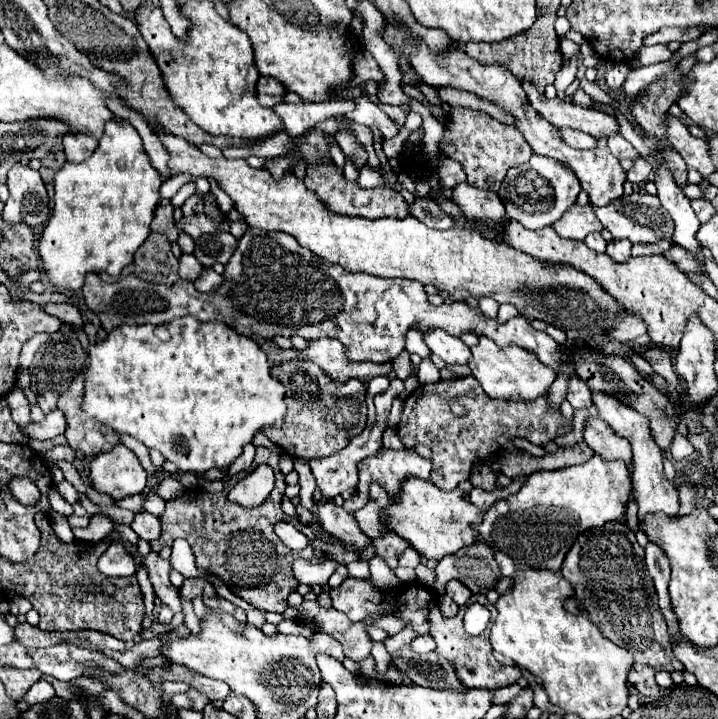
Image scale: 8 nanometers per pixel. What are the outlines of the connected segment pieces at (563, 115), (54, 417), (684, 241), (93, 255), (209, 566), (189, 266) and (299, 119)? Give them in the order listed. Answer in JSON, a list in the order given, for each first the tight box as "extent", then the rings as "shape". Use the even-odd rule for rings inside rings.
[{"extent":[522,80,618,138],"shape":[[[522,80],[522,88],[528,96],[528,104],[536,110],[536,114],[544,116],[544,120],[548,120],[554,128],[574,128],[596,138],[600,134],[610,136],[610,132],[618,132],[618,122],[614,116],[608,116],[596,108],[580,108],[558,98],[548,100],[542,92],[536,90],[534,84],[528,84],[528,80]]]},{"extent":[20,410,64,440],"shape":[[[52,410],[42,422],[30,422],[20,426],[20,432],[28,440],[52,440],[64,432],[64,416],[60,410]]]},{"extent":[656,154,702,254],"shape":[[[662,154],[658,158],[658,170],[656,170],[656,188],[658,188],[658,198],[662,206],[670,212],[676,228],[674,228],[674,242],[680,244],[682,248],[700,254],[702,246],[696,240],[696,232],[700,228],[700,222],[690,206],[690,200],[682,194],[678,188],[666,160],[662,160]]]},{"extent":[38,120,162,292],"shape":[[[110,120],[106,124],[104,136],[100,138],[98,148],[94,154],[84,162],[66,162],[62,170],[56,172],[54,178],[54,208],[48,224],[42,230],[38,242],[38,254],[42,258],[44,274],[54,288],[78,292],[84,286],[86,274],[98,274],[100,270],[108,272],[110,276],[118,276],[124,266],[132,262],[134,252],[138,246],[148,238],[150,222],[154,218],[156,204],[160,200],[160,184],[162,178],[152,168],[150,158],[142,148],[140,136],[126,120]]]},{"extent":[152,448,302,612],"shape":[[[256,448],[254,462],[270,464],[276,476],[274,490],[270,492],[268,500],[260,504],[260,508],[244,508],[240,504],[228,502],[228,488],[220,492],[186,488],[184,494],[168,500],[166,512],[160,516],[162,536],[152,542],[152,548],[162,550],[164,546],[172,546],[176,538],[184,538],[194,550],[196,566],[216,574],[232,590],[232,594],[246,600],[256,610],[284,612],[288,606],[288,594],[298,588],[298,582],[292,576],[292,562],[302,554],[284,546],[274,534],[274,524],[288,520],[280,508],[286,484],[284,474],[278,468],[278,460],[280,456],[270,448]]]},{"extent":[180,254,204,282],"shape":[[[182,254],[182,258],[180,258],[180,278],[182,278],[182,280],[194,282],[194,280],[200,276],[202,270],[204,270],[204,266],[202,266],[194,256]]]},{"extent":[274,100,354,136],"shape":[[[324,100],[324,104],[278,104],[274,106],[274,112],[282,118],[284,130],[288,136],[300,136],[306,130],[310,130],[316,122],[322,122],[326,118],[334,118],[338,114],[346,114],[354,110],[354,104],[350,100]]]}]

